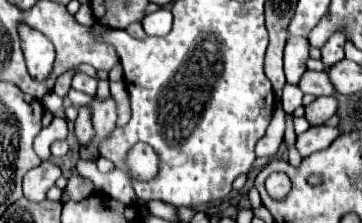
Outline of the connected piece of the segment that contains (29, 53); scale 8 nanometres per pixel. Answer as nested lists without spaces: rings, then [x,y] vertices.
[[[19,25],[19,39],[21,39],[21,49],[27,61],[27,69],[29,73],[43,81],[47,77],[47,73],[51,71],[51,65],[55,61],[55,49],[53,45],[47,41],[47,37],[43,33],[39,33],[37,29],[29,27],[29,25]]]

